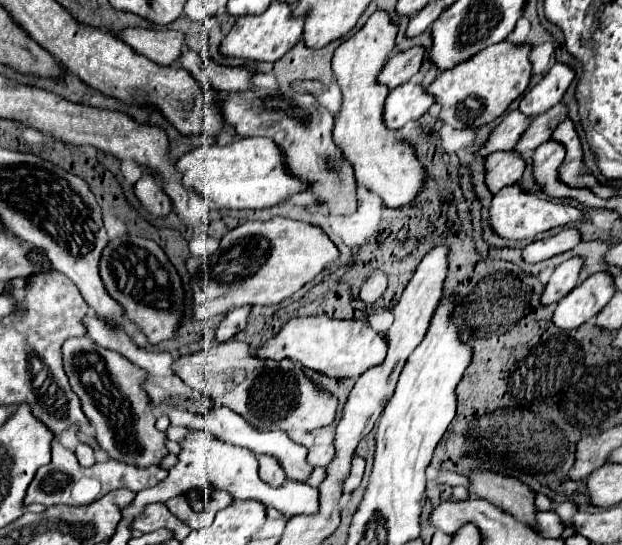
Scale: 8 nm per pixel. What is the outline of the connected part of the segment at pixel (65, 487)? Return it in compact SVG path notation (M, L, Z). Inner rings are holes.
M53 439L51 443L51 463L43 465L35 479L31 481L27 495L25 495L25 505L29 503L41 503L45 507L49 505L57 505L63 503L68 506L88 505L93 501L103 497L105 493L113 491L113 489L131 489L135 493L147 489L147 487L155 487L161 479L167 477L167 471L159 465L155 467L135 467L135 465L127 465L127 463L119 463L115 459L109 459L105 463L97 463L89 469L83 469L77 463L77 457L73 451L65 449L57 439Z

